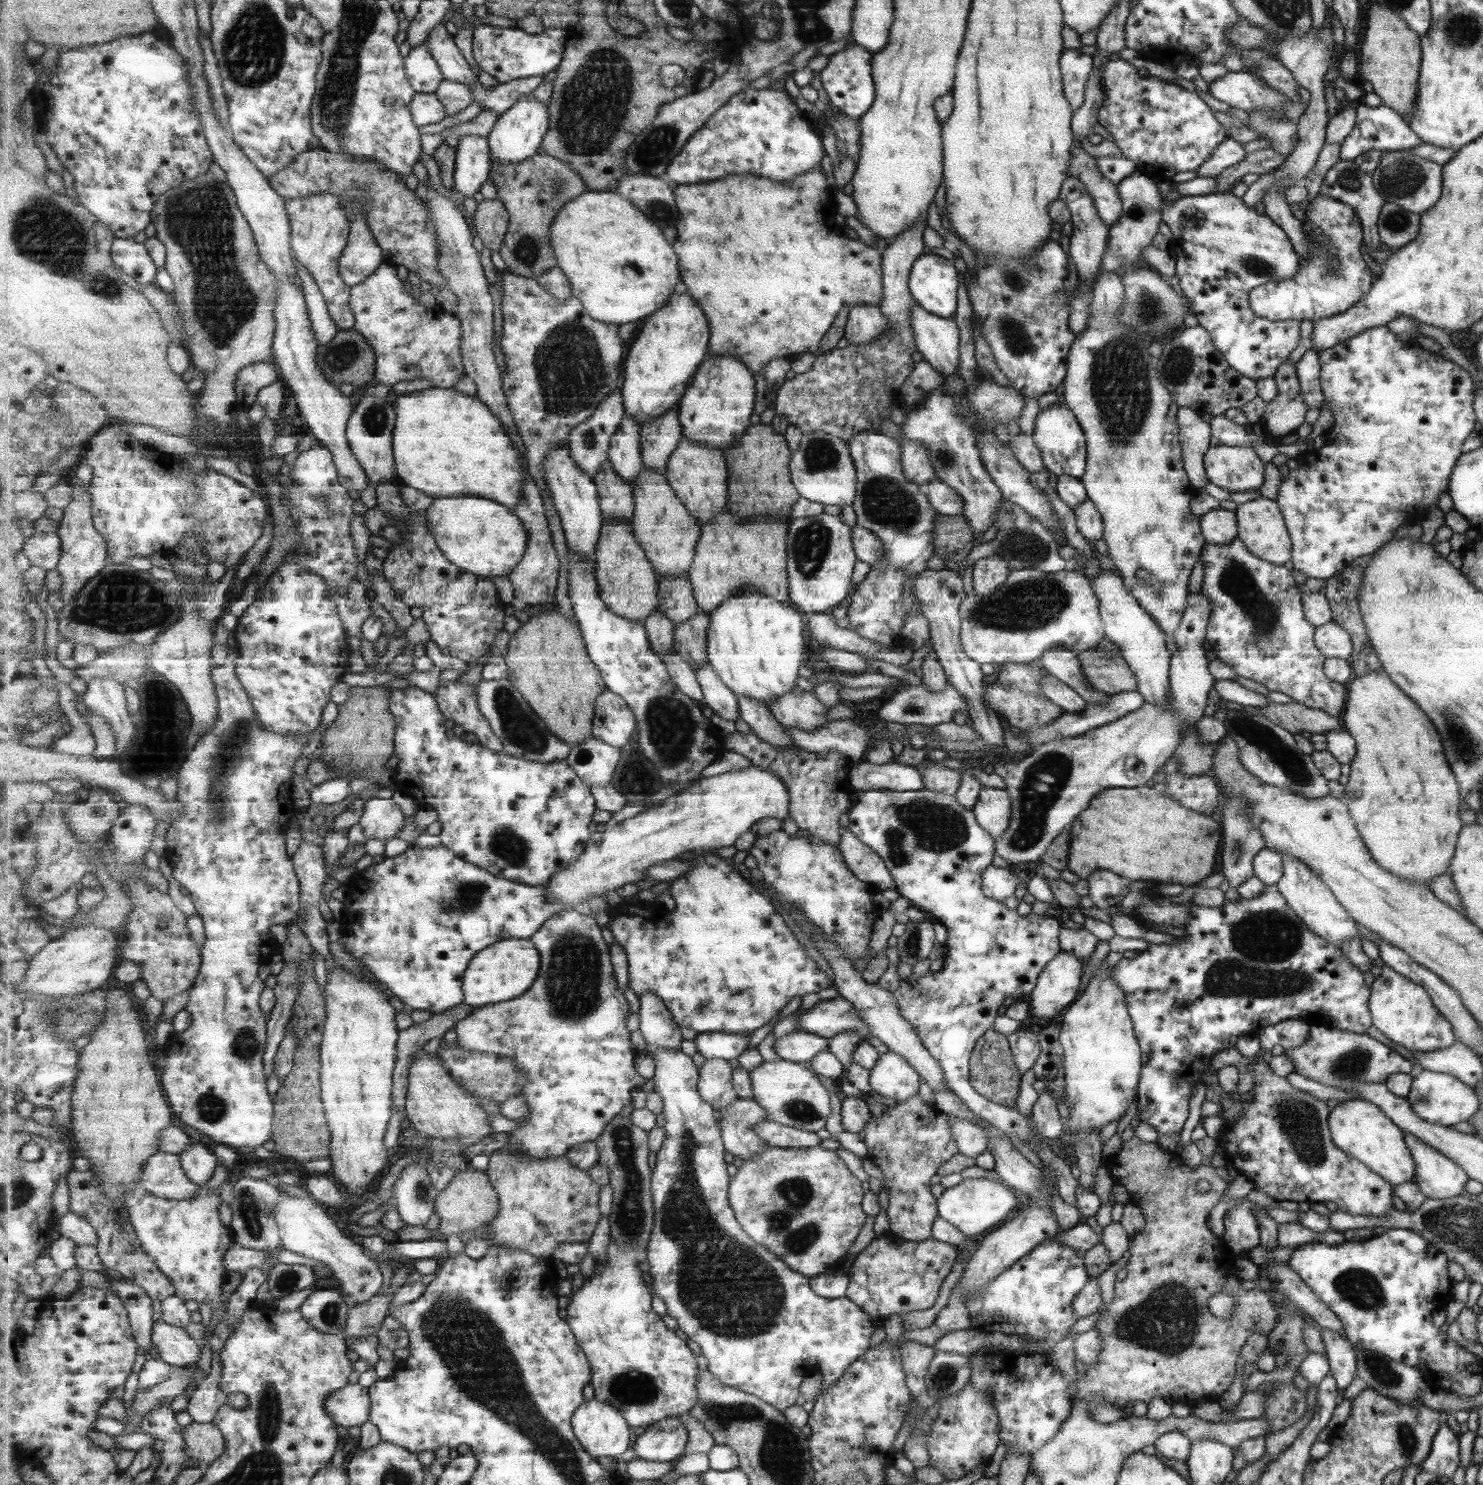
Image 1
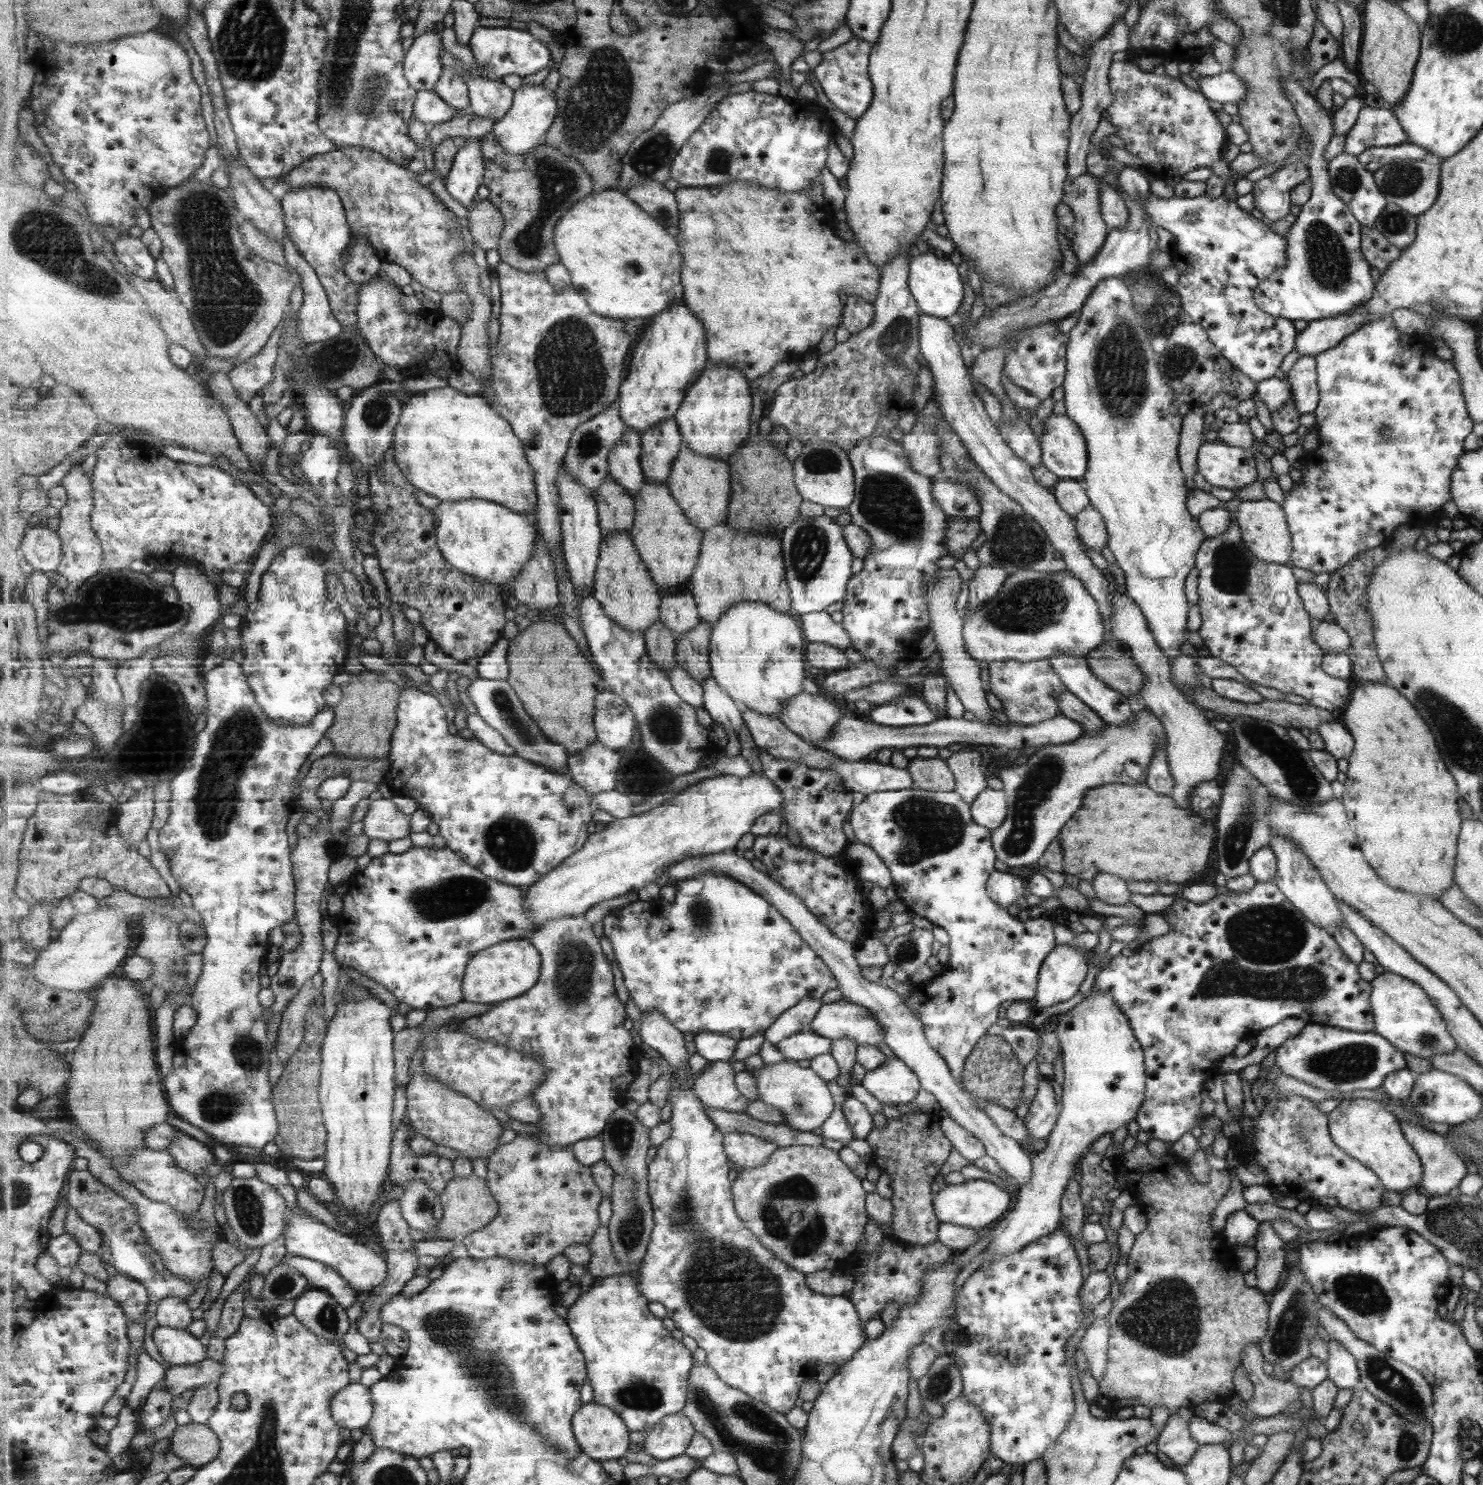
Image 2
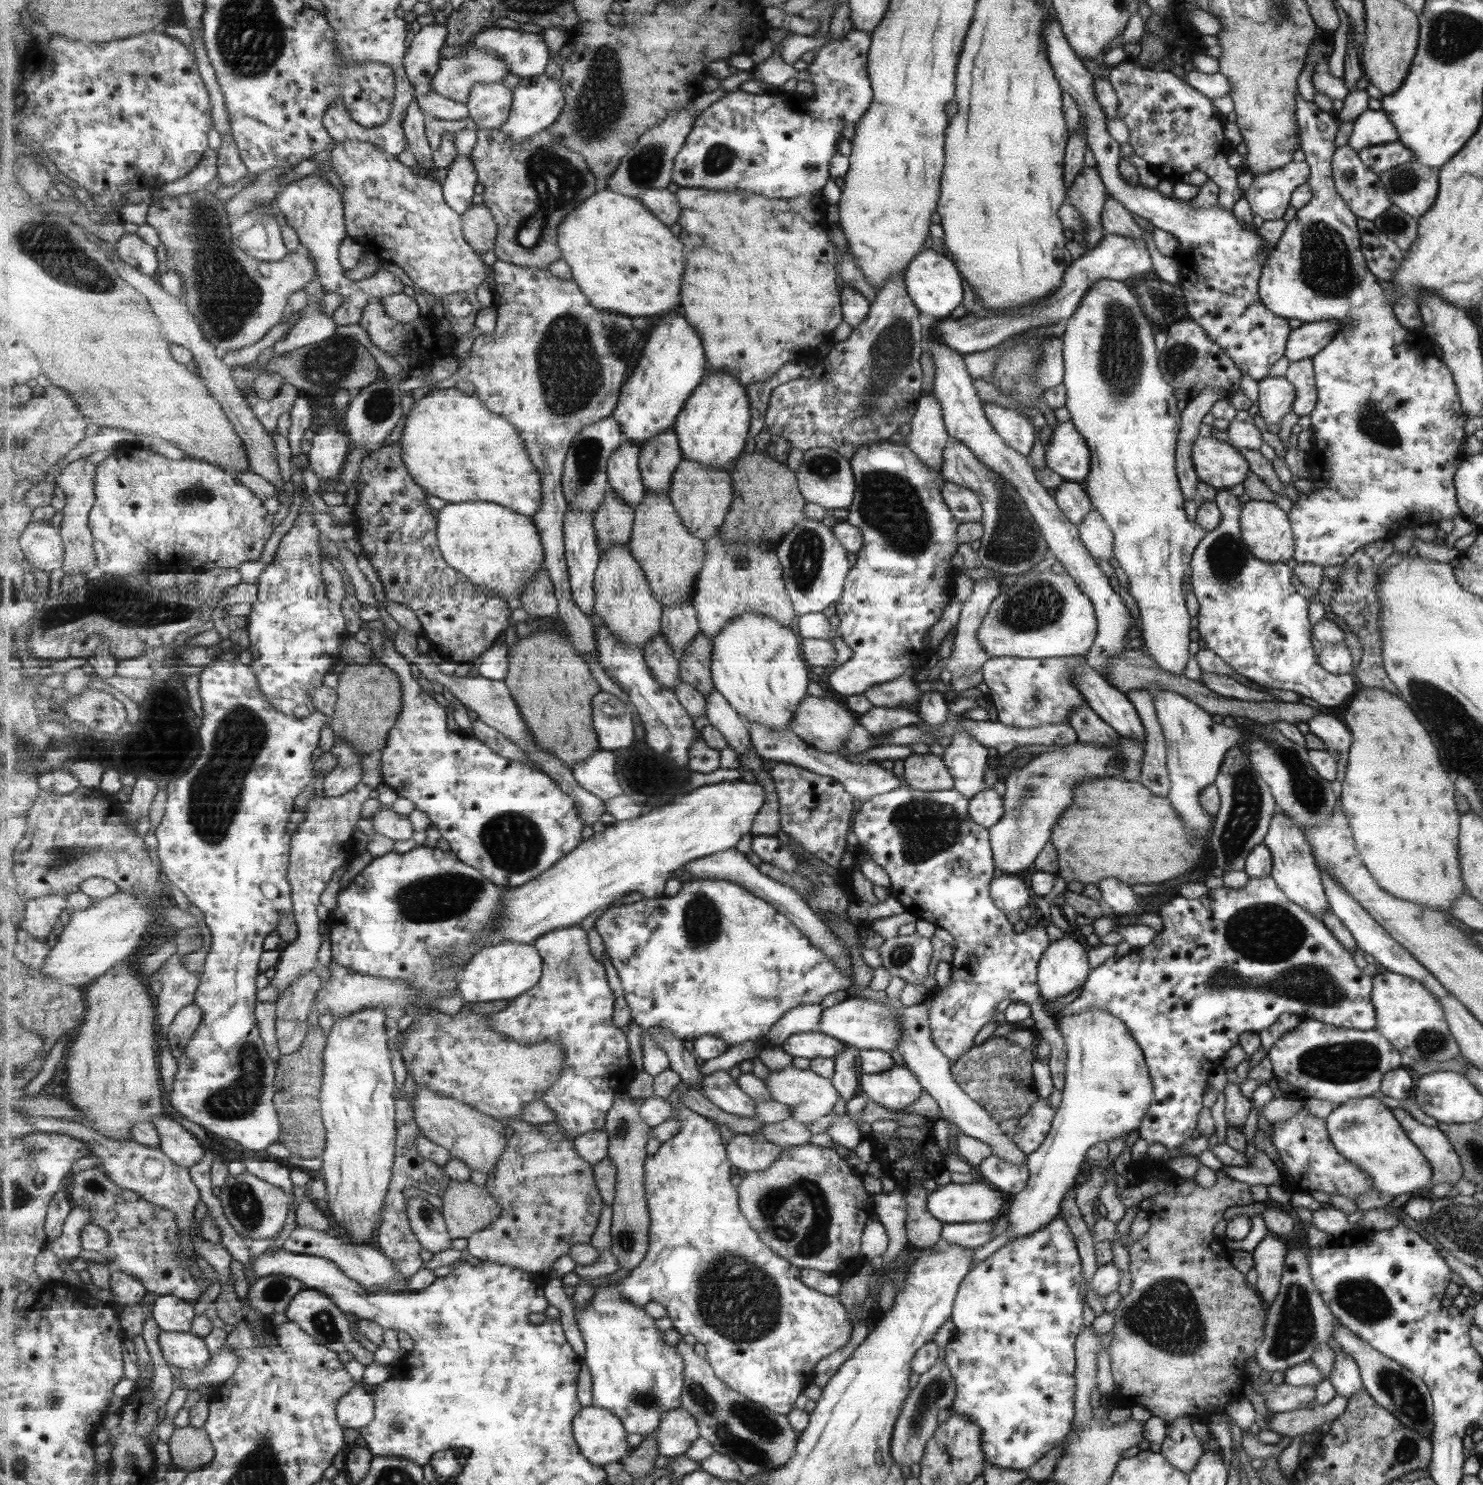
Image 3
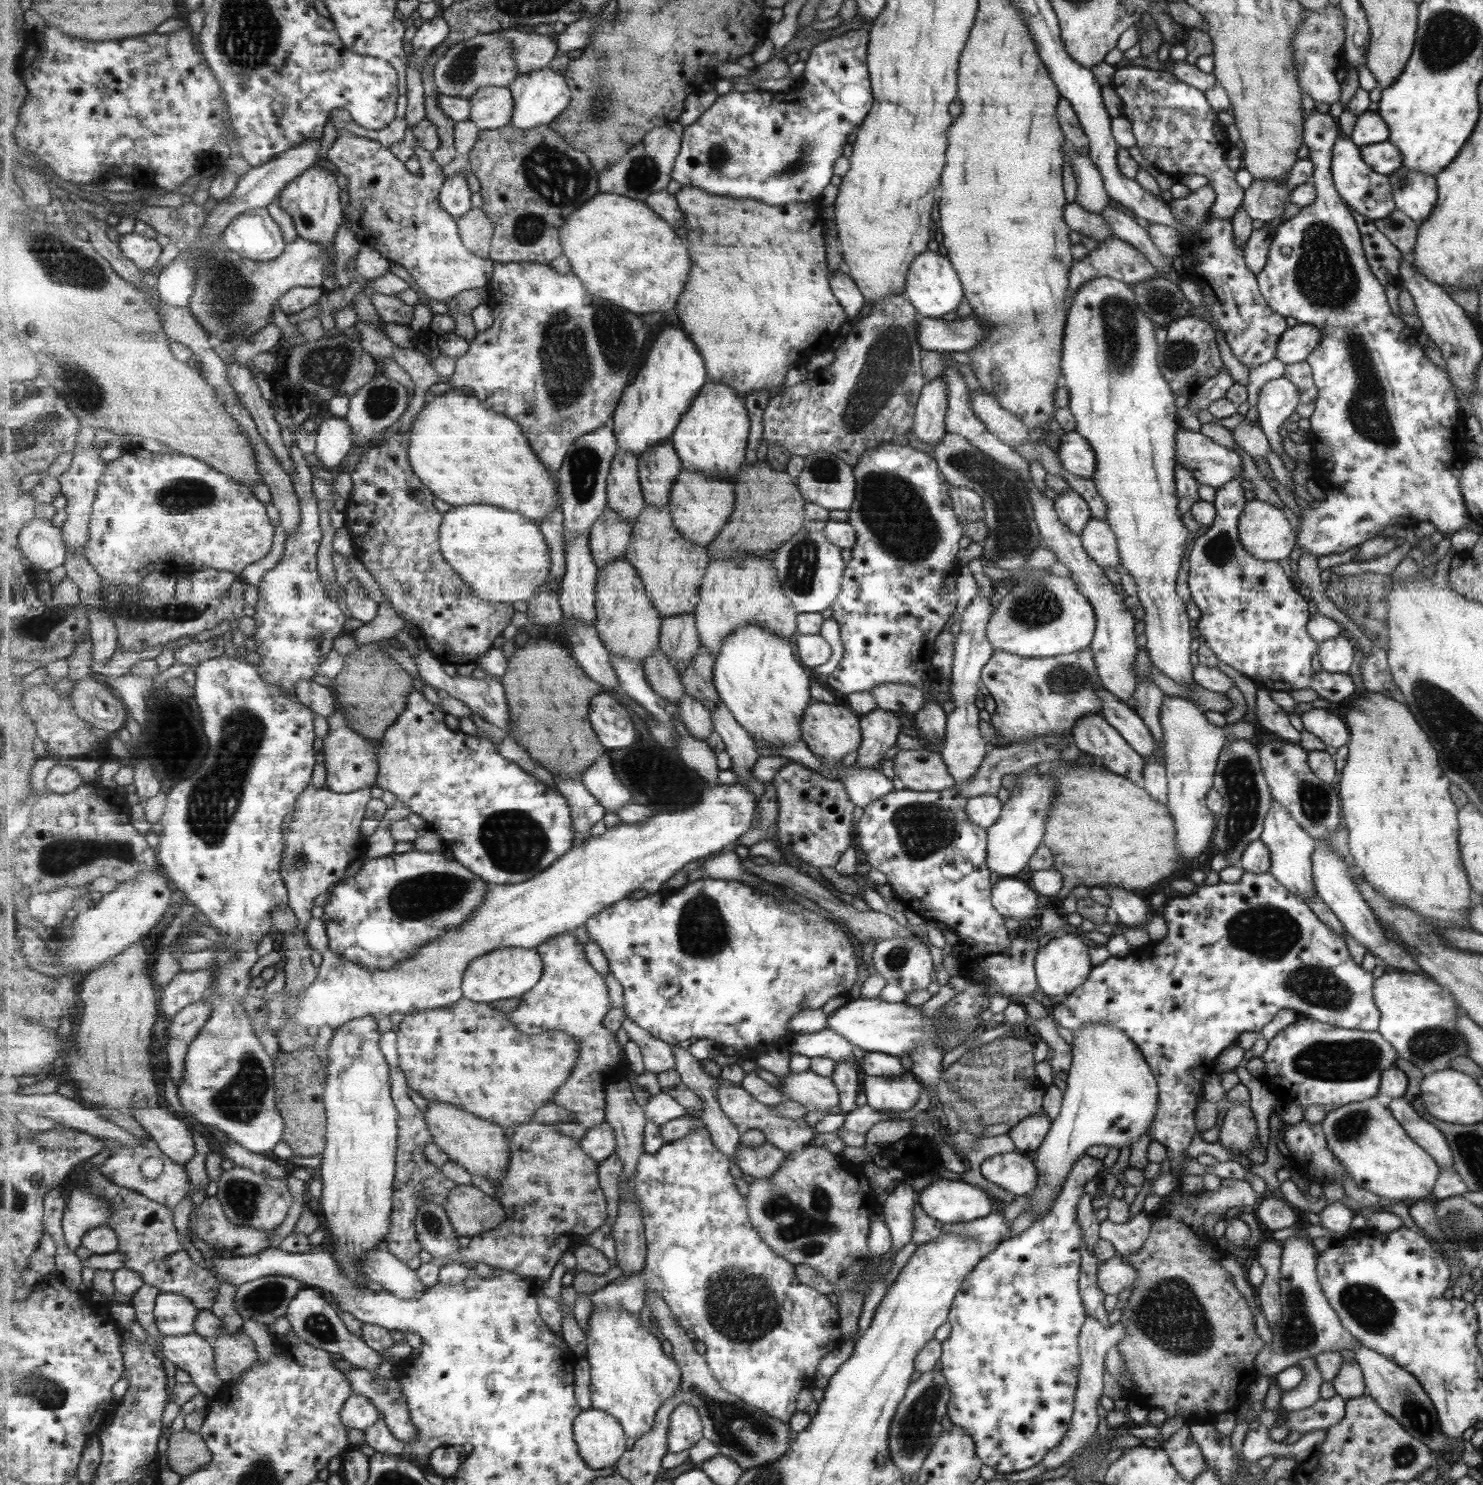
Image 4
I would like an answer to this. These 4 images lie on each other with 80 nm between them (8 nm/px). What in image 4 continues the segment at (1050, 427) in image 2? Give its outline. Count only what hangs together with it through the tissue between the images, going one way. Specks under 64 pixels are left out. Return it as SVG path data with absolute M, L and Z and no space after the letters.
M1074 429L1060 434L1059 449L1056 449L1059 464L1071 474L1091 479L1095 474L1095 456L1091 445Z

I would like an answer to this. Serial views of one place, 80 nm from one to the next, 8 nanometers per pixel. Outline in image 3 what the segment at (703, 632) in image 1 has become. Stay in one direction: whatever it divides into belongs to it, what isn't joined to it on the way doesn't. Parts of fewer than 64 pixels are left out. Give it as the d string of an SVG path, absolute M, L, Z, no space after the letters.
M700 632L685 652L677 655L680 678L709 699L715 693L712 674L714 639Z

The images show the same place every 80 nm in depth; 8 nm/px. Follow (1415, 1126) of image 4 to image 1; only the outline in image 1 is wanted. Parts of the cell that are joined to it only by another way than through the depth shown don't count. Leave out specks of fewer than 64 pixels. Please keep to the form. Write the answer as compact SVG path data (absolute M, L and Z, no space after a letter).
M1411 1134L1405 1135L1405 1144L1415 1164L1413 1183L1426 1199L1453 1198L1461 1194L1467 1176L1459 1166Z

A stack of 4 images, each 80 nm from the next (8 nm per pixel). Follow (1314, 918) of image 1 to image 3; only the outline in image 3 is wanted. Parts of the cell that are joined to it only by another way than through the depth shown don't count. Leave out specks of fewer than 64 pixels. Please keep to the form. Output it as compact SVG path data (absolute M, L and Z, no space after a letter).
M1275 808L1262 843L1269 849L1270 856L1273 858L1270 877L1291 901L1294 901L1296 905L1301 905L1308 913L1320 920L1320 916L1325 911L1329 911L1328 904L1326 893L1323 892L1321 873L1318 871L1319 866L1314 861L1312 846L1304 832L1295 821Z

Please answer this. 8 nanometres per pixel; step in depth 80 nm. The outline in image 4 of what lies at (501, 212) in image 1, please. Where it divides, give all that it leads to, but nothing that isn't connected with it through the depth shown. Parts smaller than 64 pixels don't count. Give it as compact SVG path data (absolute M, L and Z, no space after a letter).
M482 208L472 209L458 221L463 245L483 258L490 258L495 229Z

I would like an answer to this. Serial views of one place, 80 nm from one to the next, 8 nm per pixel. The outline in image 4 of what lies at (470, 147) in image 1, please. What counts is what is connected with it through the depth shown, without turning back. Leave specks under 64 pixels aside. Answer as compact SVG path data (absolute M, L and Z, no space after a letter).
M468 170L449 177L443 185L439 201L442 202L442 208L447 212L447 217L459 220L468 214L471 208L473 209L471 190L469 190L469 184L465 179L466 174L469 173Z

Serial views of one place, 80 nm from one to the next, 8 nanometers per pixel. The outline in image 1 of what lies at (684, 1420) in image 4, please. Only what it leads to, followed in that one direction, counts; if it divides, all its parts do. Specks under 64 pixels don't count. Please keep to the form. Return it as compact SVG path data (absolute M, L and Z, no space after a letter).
M677 1417L661 1420L634 1440L633 1450L641 1459L671 1462L681 1459L690 1443L690 1430Z

